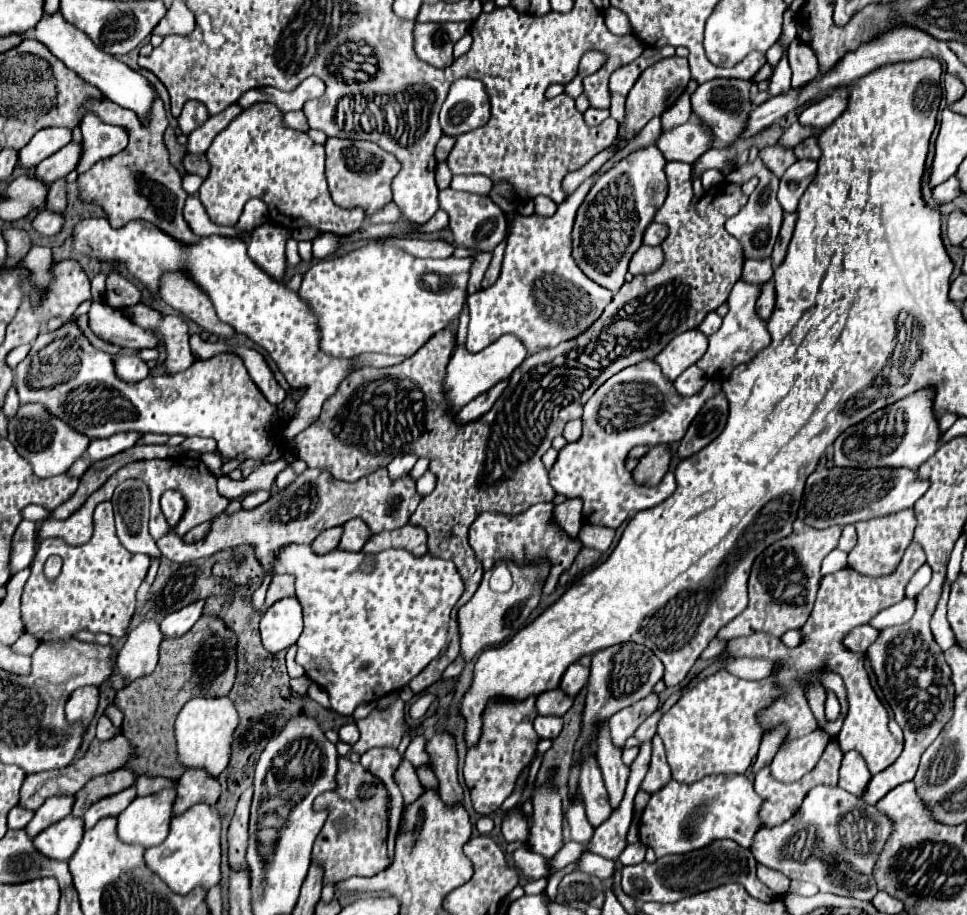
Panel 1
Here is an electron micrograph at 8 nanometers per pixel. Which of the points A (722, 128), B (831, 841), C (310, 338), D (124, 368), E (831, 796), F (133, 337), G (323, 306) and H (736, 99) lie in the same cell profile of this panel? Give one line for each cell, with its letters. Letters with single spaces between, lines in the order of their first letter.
A H
B E
C
D
F
G

